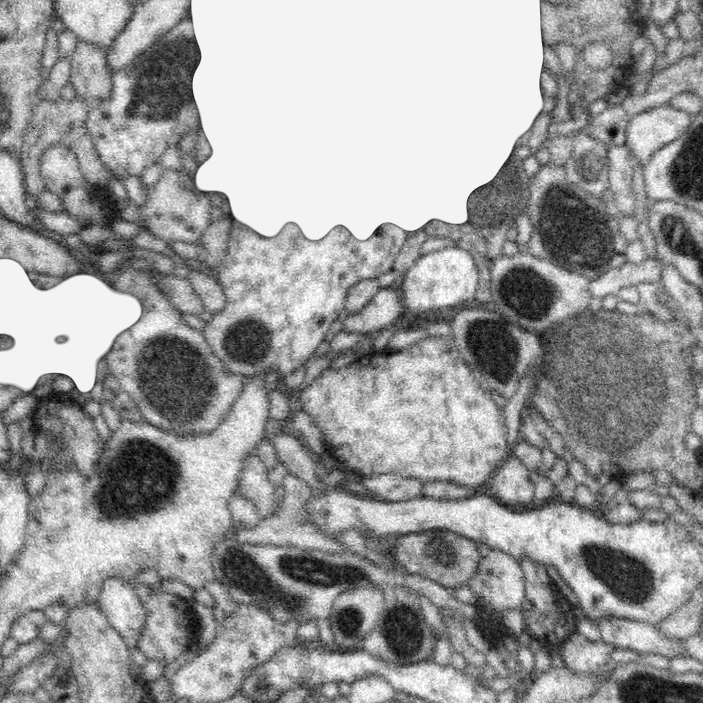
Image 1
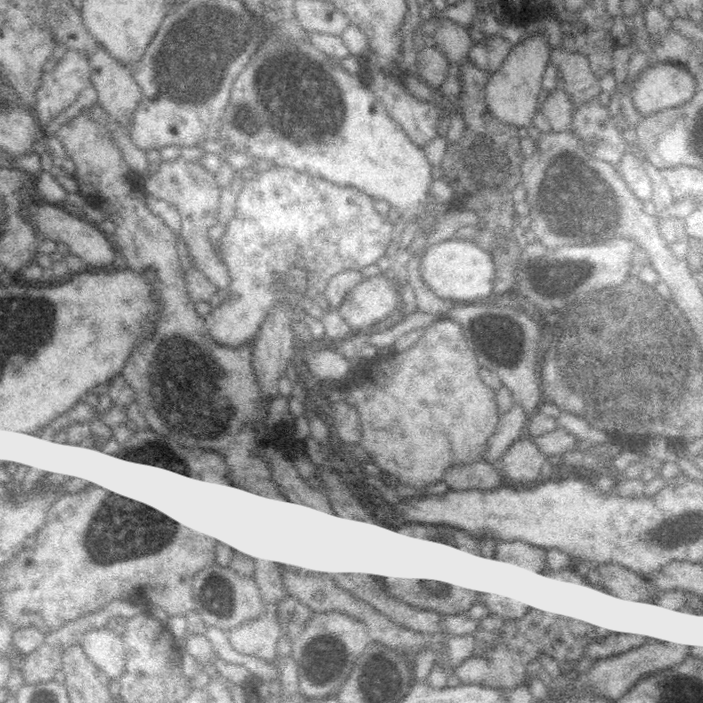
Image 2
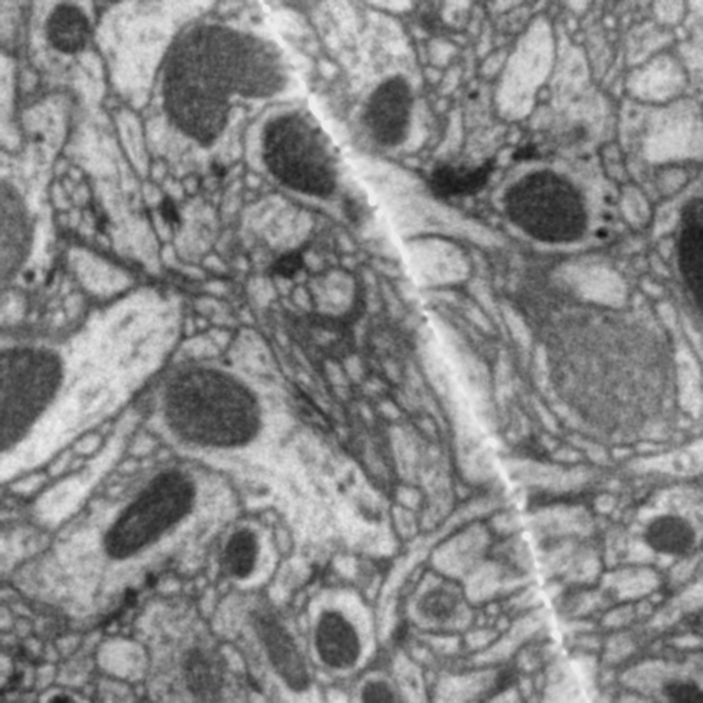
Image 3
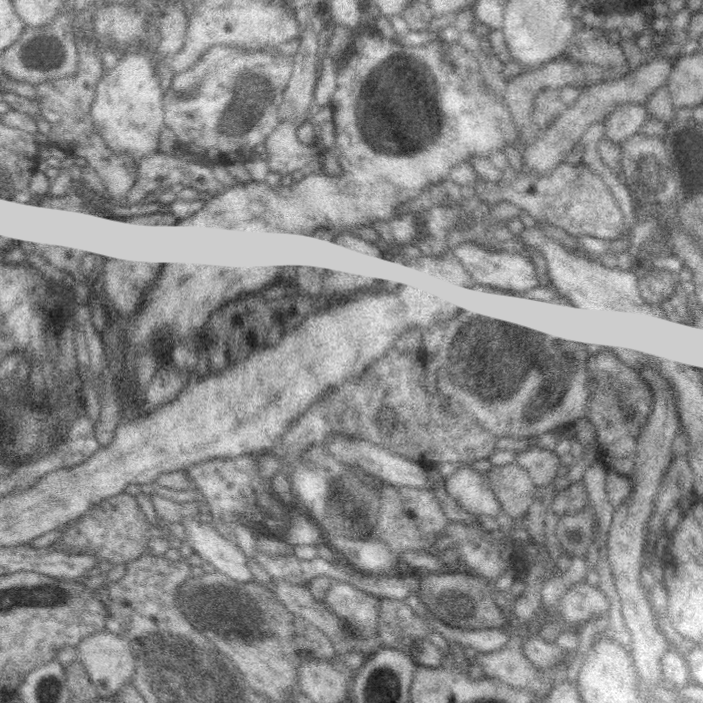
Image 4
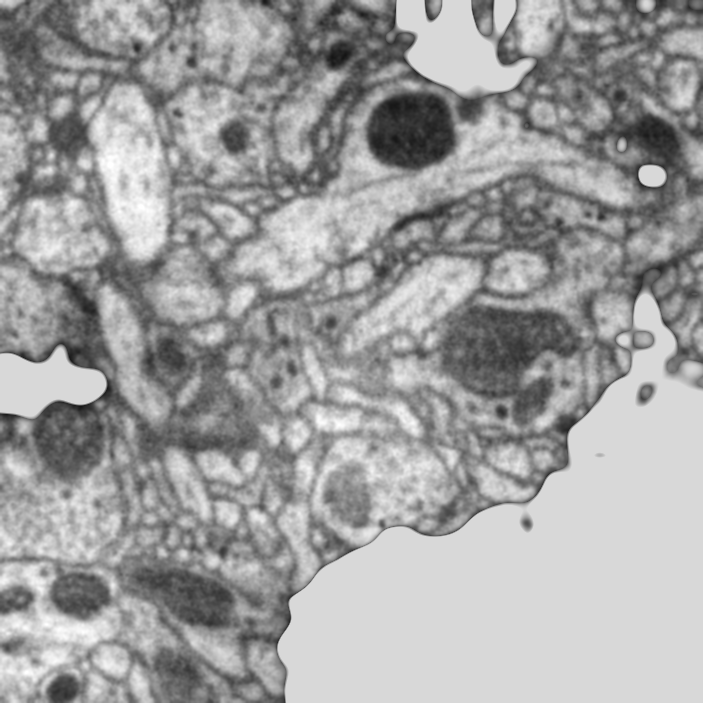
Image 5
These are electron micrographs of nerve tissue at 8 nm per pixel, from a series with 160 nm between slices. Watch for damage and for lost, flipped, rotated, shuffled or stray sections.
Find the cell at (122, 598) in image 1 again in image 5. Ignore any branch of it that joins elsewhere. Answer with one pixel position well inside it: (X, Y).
(114, 661)

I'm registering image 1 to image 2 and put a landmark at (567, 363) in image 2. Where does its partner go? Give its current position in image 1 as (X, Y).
(552, 384)

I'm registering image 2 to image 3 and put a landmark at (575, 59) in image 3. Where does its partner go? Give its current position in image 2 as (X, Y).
(585, 54)

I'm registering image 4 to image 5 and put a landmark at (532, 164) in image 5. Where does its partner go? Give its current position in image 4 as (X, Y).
(535, 155)

